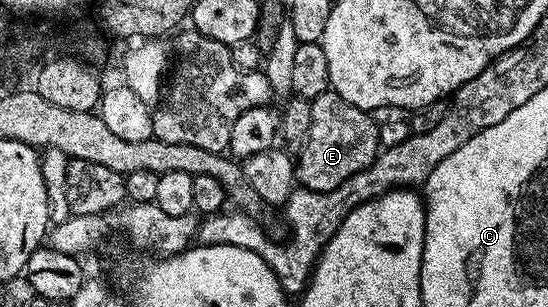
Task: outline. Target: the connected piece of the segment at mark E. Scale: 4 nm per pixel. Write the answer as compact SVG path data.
M332 90L319 94L311 101L311 130L307 130L307 138L299 149L301 157L298 155L295 160L295 176L300 187L312 192L330 192L347 182L347 178L371 166L378 152L382 151L382 146L379 142L378 121L369 116L372 115L366 109L351 106L351 102Z

